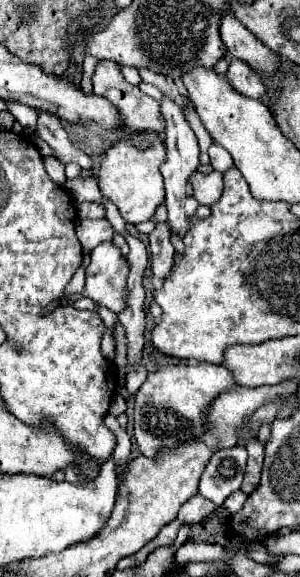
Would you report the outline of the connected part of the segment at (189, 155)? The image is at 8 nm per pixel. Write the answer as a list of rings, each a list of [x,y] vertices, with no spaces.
[[[167,96],[163,98],[163,102],[161,102],[161,112],[163,112],[165,124],[167,124],[167,126],[165,126],[167,158],[165,158],[163,166],[161,166],[161,174],[163,174],[163,178],[165,178],[165,202],[167,202],[167,210],[169,210],[169,220],[167,220],[167,224],[169,224],[169,228],[171,228],[173,232],[177,232],[179,236],[185,236],[191,220],[195,220],[195,218],[207,218],[211,214],[210,207],[208,206],[199,206],[195,215],[192,217],[185,216],[185,212],[183,212],[183,204],[185,204],[185,198],[187,198],[187,194],[185,194],[187,180],[189,180],[189,176],[197,170],[197,166],[199,166],[199,146],[197,146],[197,138],[195,138],[191,126],[187,124],[181,108],[179,108],[171,98],[167,98]]]

